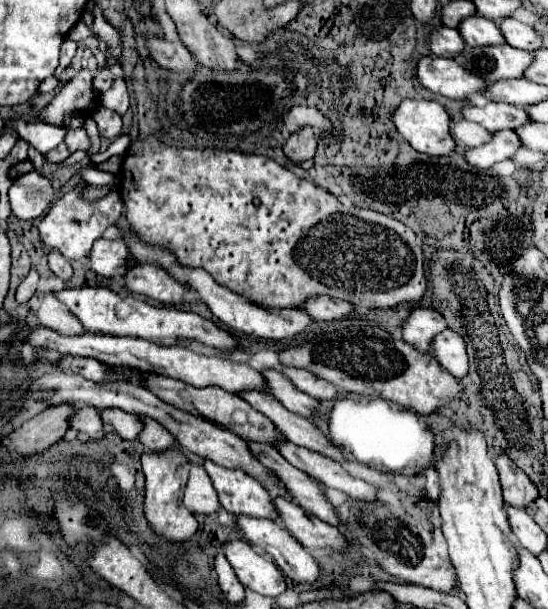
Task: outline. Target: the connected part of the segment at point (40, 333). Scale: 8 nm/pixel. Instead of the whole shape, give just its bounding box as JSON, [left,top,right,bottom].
[26,327,266,393]

